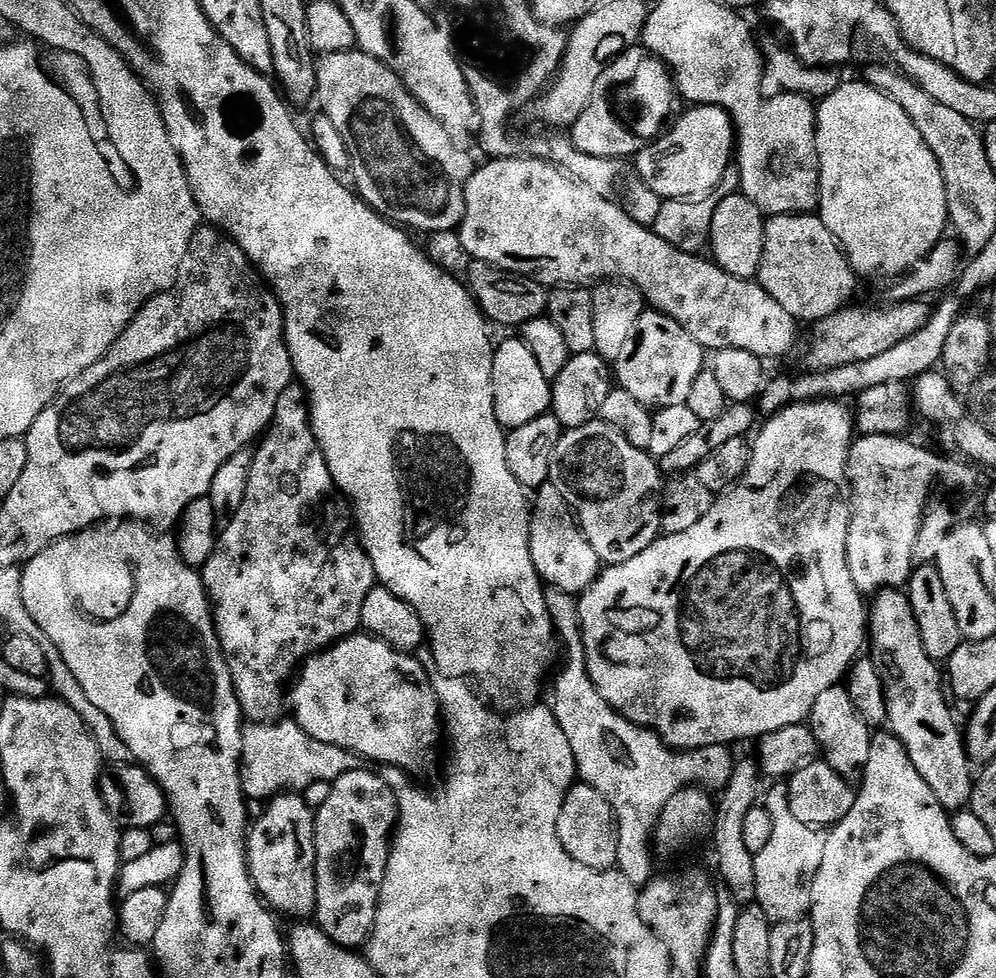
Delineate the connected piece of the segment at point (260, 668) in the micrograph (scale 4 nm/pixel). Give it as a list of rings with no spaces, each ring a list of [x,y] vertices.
[[[294,382],[286,386],[286,390],[282,390],[282,395],[278,398],[278,406],[274,406],[274,418],[252,452],[250,478],[246,482],[242,502],[234,509],[231,516],[232,521],[225,528],[223,525],[216,541],[216,548],[210,554],[208,561],[202,565],[204,588],[208,591],[209,600],[212,601],[212,619],[216,622],[216,633],[224,655],[229,659],[228,665],[240,699],[241,713],[252,722],[275,722],[281,719],[283,712],[280,711],[283,708],[285,711],[286,689],[293,683],[300,665],[315,652],[323,652],[324,649],[331,648],[338,641],[353,635],[361,627],[362,605],[366,603],[366,594],[370,594],[370,590],[378,584],[376,567],[364,548],[364,541],[360,539],[354,513],[347,499],[338,491],[334,478],[330,474],[330,466],[318,446],[318,438],[312,429],[312,413],[308,410],[308,394],[304,391],[303,384]]]

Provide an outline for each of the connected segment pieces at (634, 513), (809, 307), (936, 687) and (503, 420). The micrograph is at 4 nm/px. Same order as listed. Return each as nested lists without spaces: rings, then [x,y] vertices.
[[[603,418],[586,422],[577,428],[569,428],[561,435],[550,462],[548,479],[558,486],[562,498],[573,508],[580,527],[598,554],[608,566],[630,562],[642,550],[649,548],[662,535],[662,504],[658,497],[662,492],[662,473],[657,461],[645,449],[634,446],[618,426],[610,426]]]
[[[816,214],[771,217],[765,223],[766,242],[762,250],[759,284],[778,298],[801,321],[817,322],[833,315],[853,298],[857,273],[840,241]]]
[[[885,586],[875,593],[873,600],[876,601],[870,604],[870,644],[876,647],[874,656],[884,678],[887,727],[906,746],[914,768],[926,778],[926,786],[934,790],[938,802],[949,810],[967,809],[972,803],[974,764],[968,755],[965,733],[948,709],[949,697],[942,683],[941,669],[940,672],[936,669],[939,668],[937,661],[930,658],[922,642],[907,591]]]
[[[523,338],[504,340],[495,345],[492,353],[492,385],[494,386],[494,410],[501,428],[511,430],[534,422],[534,418],[549,415],[552,407],[552,386]]]

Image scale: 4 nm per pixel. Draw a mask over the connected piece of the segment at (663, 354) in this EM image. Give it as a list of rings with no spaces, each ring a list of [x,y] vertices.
[[[645,310],[642,318],[634,322],[634,330],[614,362],[614,380],[647,408],[682,406],[690,398],[694,378],[706,367],[704,356],[704,347],[673,316],[659,310]]]

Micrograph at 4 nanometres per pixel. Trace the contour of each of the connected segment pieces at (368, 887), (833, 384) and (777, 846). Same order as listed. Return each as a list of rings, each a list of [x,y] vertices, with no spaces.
[[[364,766],[342,774],[332,781],[330,798],[315,809],[316,813],[316,914],[315,923],[335,944],[353,950],[367,945],[378,914],[382,884],[388,869],[388,856],[392,852],[392,841],[398,813],[396,796],[384,781],[379,771],[367,772]]]
[[[947,296],[943,297],[945,300],[940,305],[935,305],[929,320],[917,333],[906,338],[906,342],[898,342],[898,346],[886,350],[886,354],[878,354],[878,358],[866,358],[864,362],[857,364],[825,368],[822,372],[805,371],[804,376],[796,376],[793,380],[788,376],[780,376],[772,381],[769,379],[758,396],[759,411],[764,414],[775,414],[797,402],[842,398],[846,392],[859,394],[870,387],[890,382],[891,379],[909,381],[920,377],[924,372],[933,371],[943,361],[946,338],[950,338],[954,322],[962,315],[961,297]]]
[[[787,787],[767,789],[766,807],[768,813],[772,815],[774,822],[774,834],[770,834],[770,842],[762,851],[755,853],[756,865],[754,874],[756,875],[756,898],[755,903],[768,915],[768,919],[773,922],[781,920],[802,920],[812,911],[812,883],[814,882],[818,870],[822,866],[822,854],[826,851],[826,836],[819,827],[798,822],[790,808],[788,801]]]

